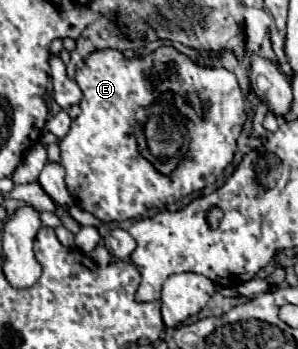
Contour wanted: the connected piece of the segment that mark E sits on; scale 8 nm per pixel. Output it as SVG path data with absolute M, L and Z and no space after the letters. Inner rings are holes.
M159 47L153 53L135 59L127 59L117 49L103 49L103 51L97 49L87 55L81 67L77 67L75 83L83 91L83 101L79 103L81 113L73 121L67 137L61 141L61 163L65 167L67 189L75 199L75 203L83 211L89 211L95 217L99 217L101 221L119 223L125 219L141 217L149 209L173 205L179 199L195 191L201 191L207 185L213 185L231 165L237 149L237 139L247 121L247 113L245 113L245 95L241 93L235 75L225 67L211 69L197 65L187 55L179 53L175 47ZM163 93L173 95L173 107L179 111L189 133L189 147L183 159L171 171L171 175L163 175L159 169L155 169L151 161L147 161L137 151L137 137L135 137L137 109L155 105Z

